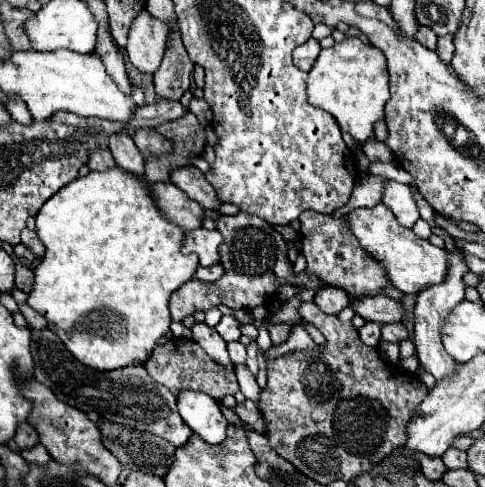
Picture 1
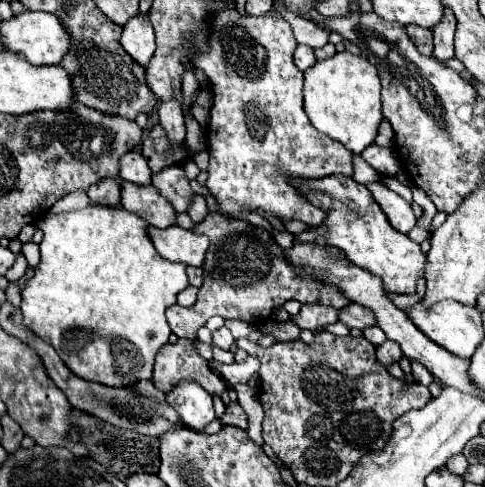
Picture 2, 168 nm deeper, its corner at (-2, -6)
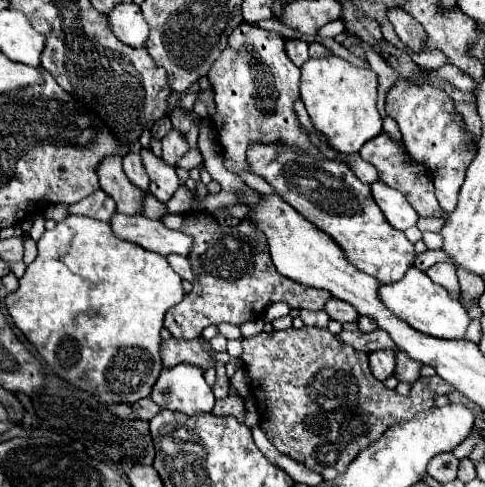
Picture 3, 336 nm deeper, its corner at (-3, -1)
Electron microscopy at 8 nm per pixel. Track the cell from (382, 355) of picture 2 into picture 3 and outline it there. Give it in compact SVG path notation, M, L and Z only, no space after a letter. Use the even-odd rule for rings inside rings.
M386 349L370 353L370 371L372 371L372 375L380 381L386 381L394 373L394 367L396 367L394 357L396 357L396 353L386 351Z

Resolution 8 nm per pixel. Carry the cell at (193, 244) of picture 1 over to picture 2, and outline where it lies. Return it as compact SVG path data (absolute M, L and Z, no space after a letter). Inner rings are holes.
M149 226L147 234L159 256L165 260L187 266L201 266L205 260L205 252L209 248L207 236L193 234L191 230L183 230L179 226L169 226L163 230Z

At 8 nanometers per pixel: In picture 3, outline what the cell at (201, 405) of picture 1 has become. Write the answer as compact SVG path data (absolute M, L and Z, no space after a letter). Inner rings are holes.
M180 363L172 369L164 369L152 387L150 397L162 409L182 411L186 415L212 413L216 401L202 369L190 363Z

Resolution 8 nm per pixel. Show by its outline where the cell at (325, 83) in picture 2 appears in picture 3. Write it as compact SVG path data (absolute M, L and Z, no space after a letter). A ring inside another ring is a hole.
M338 55L310 59L304 63L300 97L312 119L312 125L328 135L336 151L358 153L360 147L382 133L382 117L376 111L378 75L370 67L356 67Z

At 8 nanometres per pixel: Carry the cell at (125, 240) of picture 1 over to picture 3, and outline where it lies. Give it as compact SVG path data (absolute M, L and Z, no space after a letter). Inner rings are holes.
M68 215L66 219L58 221L56 227L52 231L44 231L44 235L38 241L38 257L34 259L34 263L30 263L26 267L24 277L20 279L20 287L18 291L10 293L6 299L6 307L8 313L12 315L16 327L26 335L28 341L34 343L34 347L38 349L38 353L44 357L44 361L54 369L56 375L68 379L72 385L92 393L96 391L96 397L104 403L136 403L142 397L148 397L152 391L152 385L156 383L160 371L162 371L162 359L160 359L160 329L164 325L164 313L182 301L184 297L184 289L182 289L182 279L180 275L176 275L176 271L172 271L172 267L168 267L166 263L168 259L162 255L156 255L152 251L144 251L144 247L136 247L136 243L128 243L124 239L118 239L116 235L112 235L112 225L110 223L100 223L98 219L86 217L86 215Z

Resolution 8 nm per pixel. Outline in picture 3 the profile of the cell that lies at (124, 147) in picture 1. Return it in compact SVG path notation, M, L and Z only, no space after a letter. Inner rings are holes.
M130 151L128 155L124 155L124 161L122 161L122 163L124 163L124 173L128 175L128 179L130 179L136 187L148 191L150 179L148 179L148 173L144 171L140 153L138 153L138 151Z

